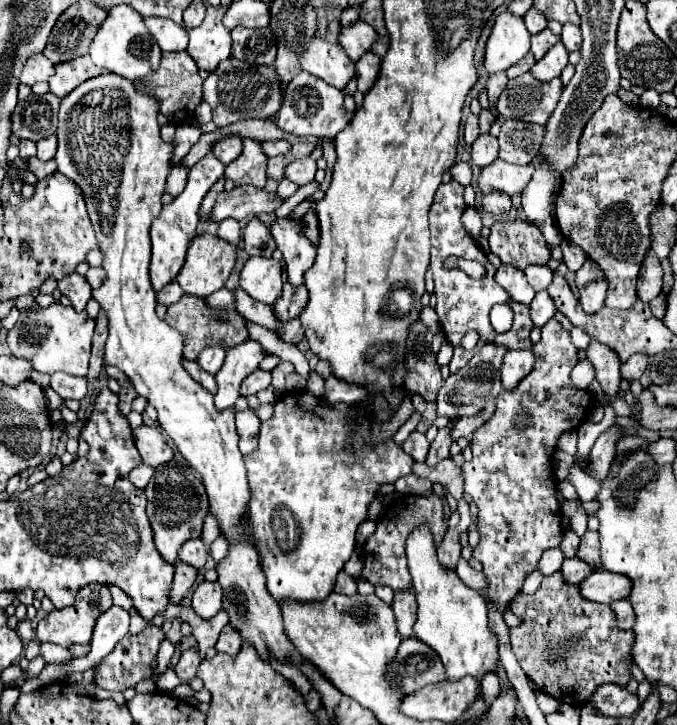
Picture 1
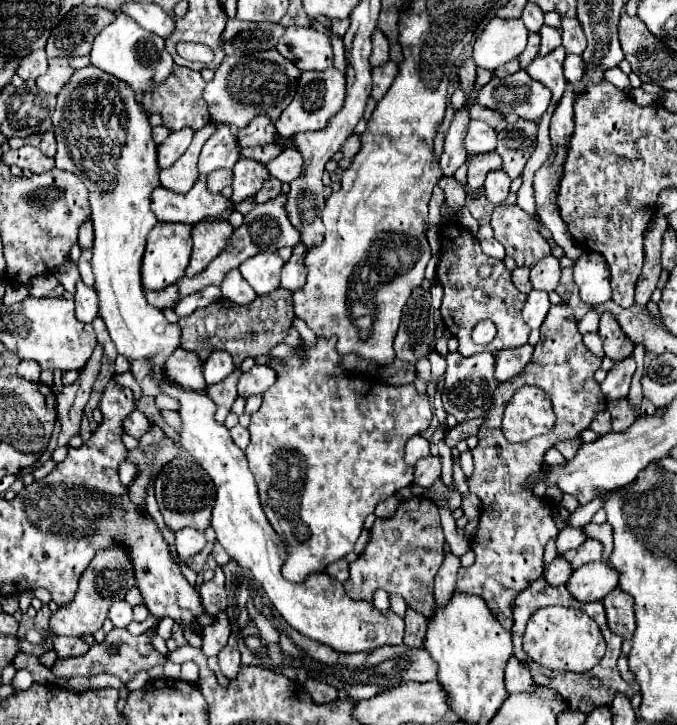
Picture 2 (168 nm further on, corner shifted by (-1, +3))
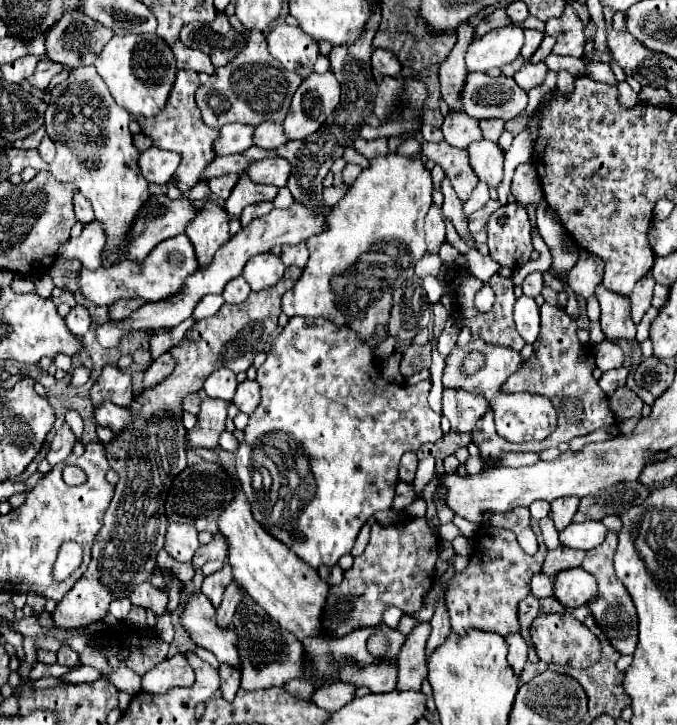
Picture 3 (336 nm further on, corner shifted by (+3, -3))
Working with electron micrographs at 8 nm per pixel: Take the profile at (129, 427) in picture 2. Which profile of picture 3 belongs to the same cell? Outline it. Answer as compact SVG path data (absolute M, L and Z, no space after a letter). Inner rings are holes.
M100 403L100 405L94 409L96 423L108 427L108 429L114 431L114 433L122 431L122 429L130 423L130 415L128 415L128 413L130 413L128 409L116 407L114 403Z

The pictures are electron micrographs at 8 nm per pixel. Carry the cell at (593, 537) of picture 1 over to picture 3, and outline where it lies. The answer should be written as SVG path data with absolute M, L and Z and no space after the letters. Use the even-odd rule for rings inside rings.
M558 545L556 549L548 551L548 555L546 555L546 559L544 559L542 573L544 573L544 575L556 575L556 573L560 573L560 571L564 571L564 569L580 567L584 555L586 555L586 551Z

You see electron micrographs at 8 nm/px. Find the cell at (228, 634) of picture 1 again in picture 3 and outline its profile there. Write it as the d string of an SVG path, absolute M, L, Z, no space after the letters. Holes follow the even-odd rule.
M228 665L220 667L220 693L226 701L232 701L236 697L236 691L240 687L240 671Z

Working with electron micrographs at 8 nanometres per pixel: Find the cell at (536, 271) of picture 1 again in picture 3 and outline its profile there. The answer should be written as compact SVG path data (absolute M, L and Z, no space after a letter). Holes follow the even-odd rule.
M530 273L524 283L522 283L522 289L524 289L524 295L528 297L538 297L542 293L542 287L544 287L544 281L542 281L542 273Z

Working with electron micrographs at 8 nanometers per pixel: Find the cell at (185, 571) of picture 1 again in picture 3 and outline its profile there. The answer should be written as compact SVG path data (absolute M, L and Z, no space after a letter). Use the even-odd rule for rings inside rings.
M214 535L212 541L208 545L202 545L194 559L192 559L192 565L194 567L202 567L206 561L210 559L220 559L220 561L226 561L226 555L228 555L228 541L224 539L224 535Z

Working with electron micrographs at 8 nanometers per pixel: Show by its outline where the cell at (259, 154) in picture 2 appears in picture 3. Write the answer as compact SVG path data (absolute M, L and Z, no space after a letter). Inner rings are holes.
M244 155L218 157L208 165L208 169L200 177L200 181L208 181L208 179L214 179L214 177L220 177L226 173L244 173L248 165L250 165L250 159L246 159Z

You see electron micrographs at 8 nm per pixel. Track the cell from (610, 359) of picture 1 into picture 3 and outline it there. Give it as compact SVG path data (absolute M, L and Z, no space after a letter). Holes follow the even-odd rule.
M600 285L596 289L596 297L600 301L600 323L602 323L602 331L606 333L608 339L628 339L634 341L634 333L636 333L636 325L630 317L630 299L626 295L614 295L614 291L604 289L604 285Z

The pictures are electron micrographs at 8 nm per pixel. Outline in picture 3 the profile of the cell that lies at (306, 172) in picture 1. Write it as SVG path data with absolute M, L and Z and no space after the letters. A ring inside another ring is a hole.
M266 157L262 161L252 161L252 167L248 167L248 171L244 173L252 177L254 183L286 187L290 175L290 163L284 157Z

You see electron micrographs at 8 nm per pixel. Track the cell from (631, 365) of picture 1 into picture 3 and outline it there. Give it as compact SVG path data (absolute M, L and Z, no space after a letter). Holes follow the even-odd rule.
M618 367L618 369L604 371L604 375L600 377L598 383L606 395L612 395L612 391L626 385L626 379L628 379L628 367Z

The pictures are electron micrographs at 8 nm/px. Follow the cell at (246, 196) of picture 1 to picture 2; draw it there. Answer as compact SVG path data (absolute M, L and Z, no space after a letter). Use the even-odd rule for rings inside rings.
M198 177L194 187L184 195L164 187L154 189L152 193L152 211L156 213L158 221L196 225L204 219L222 217L226 209L236 209L236 203L232 203L222 193L210 193L206 189L204 177Z

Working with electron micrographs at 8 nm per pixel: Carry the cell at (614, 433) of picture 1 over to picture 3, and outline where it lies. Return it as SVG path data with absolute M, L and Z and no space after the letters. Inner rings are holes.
M620 387L614 391L614 395L610 397L610 409L614 411L618 421L626 421L634 415L640 415L644 407L644 401L628 387Z

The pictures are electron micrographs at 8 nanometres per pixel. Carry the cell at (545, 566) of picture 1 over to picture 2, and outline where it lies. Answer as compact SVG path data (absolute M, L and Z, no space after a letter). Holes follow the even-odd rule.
M564 527L564 529L560 531L558 539L556 539L556 551L562 555L562 553L566 553L568 549L580 547L580 545L584 543L584 539L586 539L586 535L582 533L580 527L578 527L578 529L574 529L574 527Z

